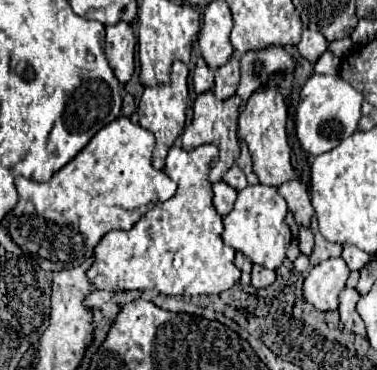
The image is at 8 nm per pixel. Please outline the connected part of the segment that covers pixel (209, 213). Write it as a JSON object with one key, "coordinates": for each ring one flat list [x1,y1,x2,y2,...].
{"coordinates":[[203,144,193,150,173,146,167,154,165,172,177,182,177,194,151,208,131,230,111,230,95,246,95,262,87,272,87,278,97,290,123,292,123,290,159,290,169,296,199,296,199,294,221,294,235,286,241,270,233,264,235,250,223,244,223,218,213,206,213,188,209,182,211,162,219,150,215,144]]}

